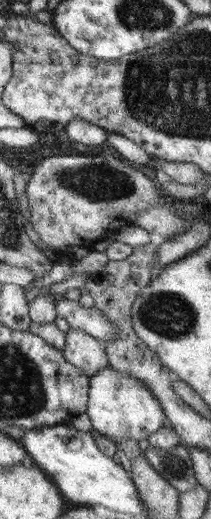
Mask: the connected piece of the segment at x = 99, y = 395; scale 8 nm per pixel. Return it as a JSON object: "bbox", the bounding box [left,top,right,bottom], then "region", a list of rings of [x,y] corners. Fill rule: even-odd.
{"bbox":[86,365,168,442],"region":[[[109,365],[89,377],[89,403],[86,412],[92,422],[92,431],[115,441],[126,438],[138,442],[146,440],[165,427],[168,420],[164,406],[144,381],[129,374],[120,373]]]}

